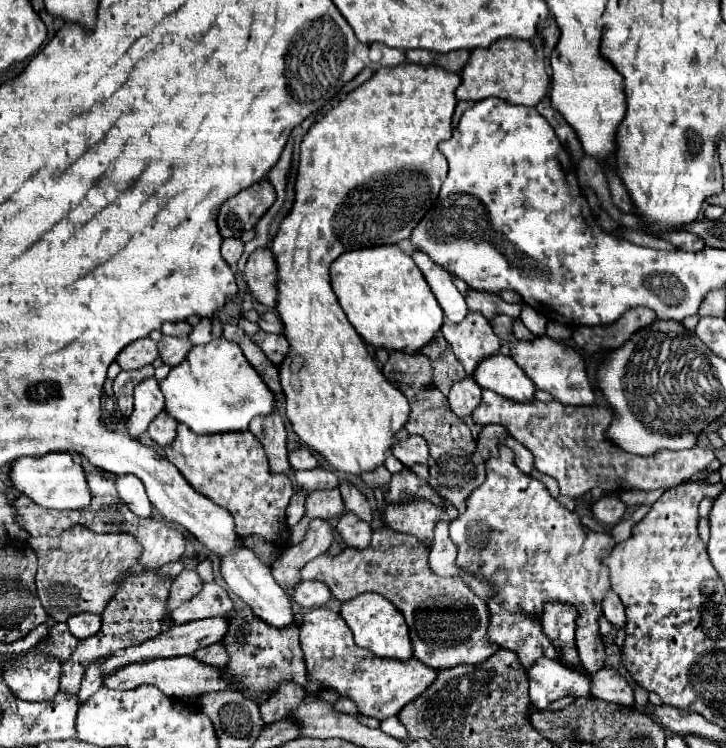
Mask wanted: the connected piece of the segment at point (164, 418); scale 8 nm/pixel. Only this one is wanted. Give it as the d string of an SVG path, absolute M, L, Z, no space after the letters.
M162 412L150 424L148 434L150 434L152 442L156 442L162 448L168 448L174 442L174 438L176 438L176 428L178 428L178 422L174 418L170 418L166 412Z

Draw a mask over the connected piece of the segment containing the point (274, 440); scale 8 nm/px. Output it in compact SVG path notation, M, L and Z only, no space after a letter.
M278 410L270 418L254 418L248 428L258 442L262 444L270 472L272 474L290 474L290 464L286 462L286 428L278 416Z

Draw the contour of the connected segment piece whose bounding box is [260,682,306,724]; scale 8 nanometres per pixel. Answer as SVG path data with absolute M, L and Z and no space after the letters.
M284 682L270 700L260 704L260 716L264 724L274 724L290 716L292 710L296 710L306 696L306 690L298 690L294 682Z

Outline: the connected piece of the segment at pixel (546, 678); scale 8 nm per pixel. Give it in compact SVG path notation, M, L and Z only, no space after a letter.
M538 658L528 670L530 700L538 710L546 710L562 696L592 696L592 680L572 668L562 666L558 660Z

